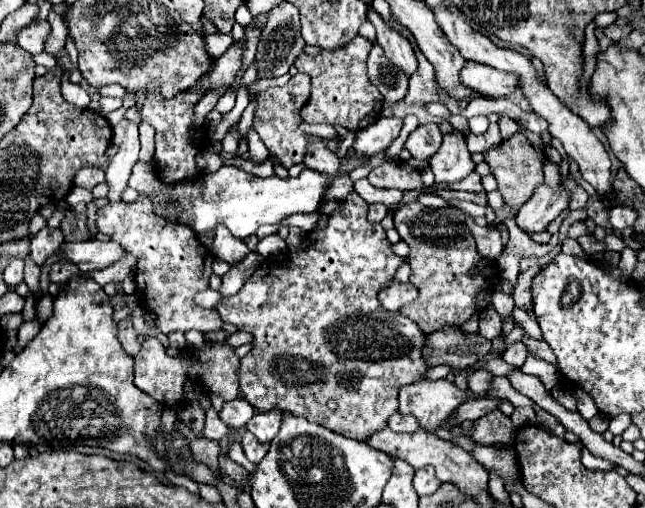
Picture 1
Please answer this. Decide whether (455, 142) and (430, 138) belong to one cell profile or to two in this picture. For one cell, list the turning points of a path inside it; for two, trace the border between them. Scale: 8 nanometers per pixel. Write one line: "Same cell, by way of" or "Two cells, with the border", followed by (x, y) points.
Two cells, with the border (429, 161), (437, 153), (437, 150), (439, 150), (439, 148), (441, 147), (442, 137), (444, 136)

